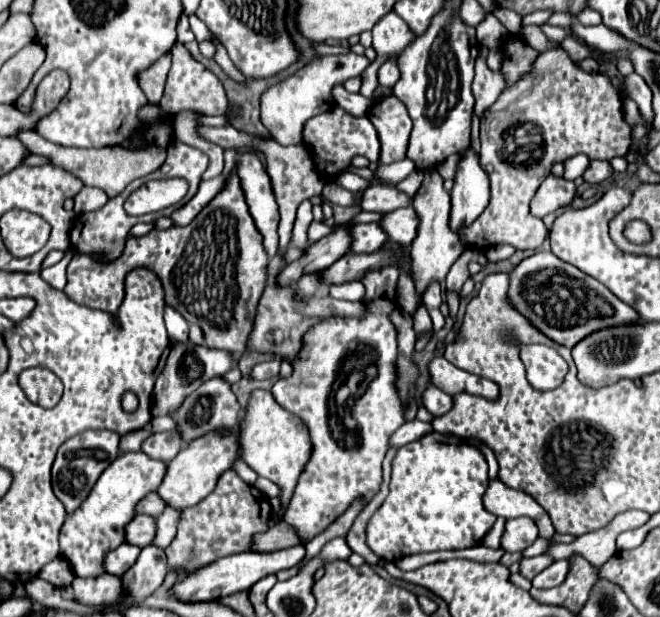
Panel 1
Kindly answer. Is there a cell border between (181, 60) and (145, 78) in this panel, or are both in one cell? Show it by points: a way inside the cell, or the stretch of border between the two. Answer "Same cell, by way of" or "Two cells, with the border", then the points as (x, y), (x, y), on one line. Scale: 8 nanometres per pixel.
Two cells, with the border (159, 105), (162, 97), (165, 95), (166, 81), (168, 78), (168, 73), (171, 69), (172, 60), (170, 52)

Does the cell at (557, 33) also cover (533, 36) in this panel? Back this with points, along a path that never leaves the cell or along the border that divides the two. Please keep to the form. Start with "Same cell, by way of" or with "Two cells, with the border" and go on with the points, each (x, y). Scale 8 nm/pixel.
Two cells, with the border (541, 27), (542, 31), (546, 34), (546, 37), (552, 43), (559, 44)

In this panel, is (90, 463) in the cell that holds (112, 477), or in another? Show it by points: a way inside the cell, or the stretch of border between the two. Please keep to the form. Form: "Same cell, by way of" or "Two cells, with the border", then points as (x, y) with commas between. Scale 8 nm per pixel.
Two cells, with the border (67, 515), (71, 515), (74, 511), (79, 510), (82, 503), (86, 502), (100, 475), (114, 462), (114, 459), (118, 457), (120, 452)

